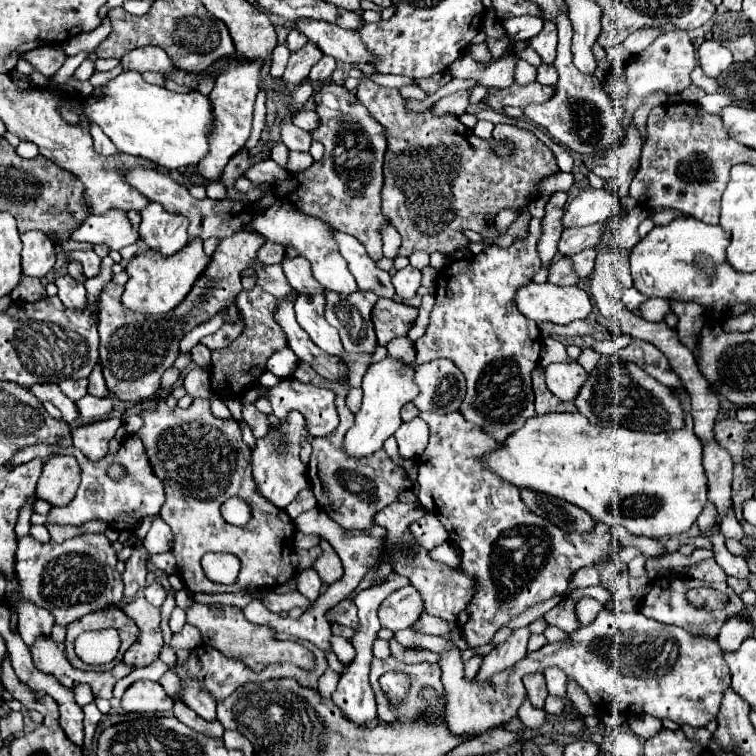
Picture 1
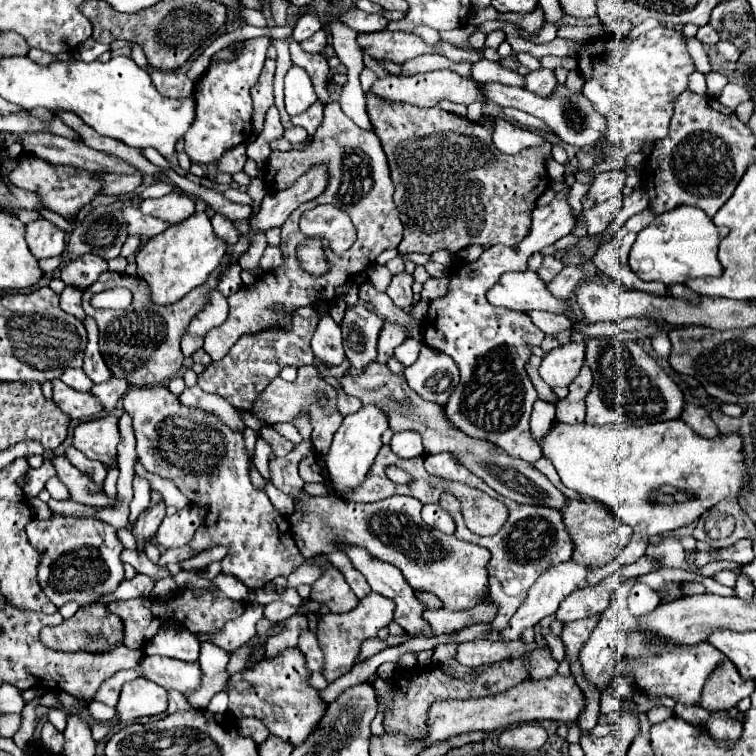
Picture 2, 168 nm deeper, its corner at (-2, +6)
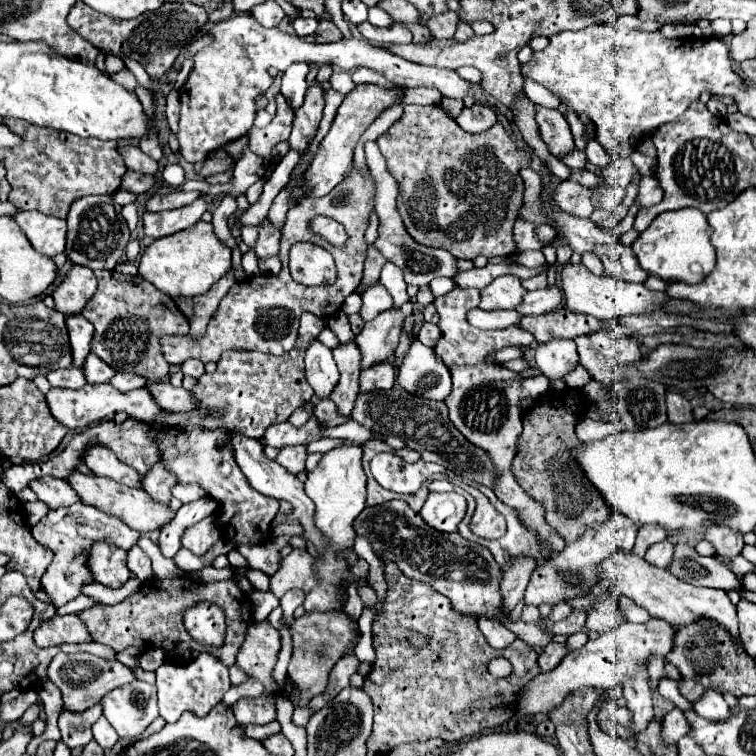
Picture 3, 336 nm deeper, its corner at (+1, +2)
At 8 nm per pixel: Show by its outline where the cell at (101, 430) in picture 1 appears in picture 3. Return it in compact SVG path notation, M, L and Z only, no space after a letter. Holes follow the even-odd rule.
M93 446L87 454L85 454L85 464L97 474L97 476L107 476L111 480L117 480L125 486L131 486L131 488L141 488L141 476L129 468L127 464L119 462L117 456L103 448L103 446Z

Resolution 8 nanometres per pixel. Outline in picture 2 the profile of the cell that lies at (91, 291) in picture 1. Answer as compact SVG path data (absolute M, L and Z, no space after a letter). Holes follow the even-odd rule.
M84 318L84 326L86 326L86 332L88 332L88 346L86 346L86 354L84 354L84 372L88 374L88 378L94 382L94 384L100 384L100 382L106 382L112 374L110 370L106 368L104 364L104 358L98 350L98 330L96 330L96 322L92 322L92 318Z

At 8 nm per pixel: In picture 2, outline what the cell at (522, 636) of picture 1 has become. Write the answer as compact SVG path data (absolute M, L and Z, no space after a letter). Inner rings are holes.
M574 560L564 562L564 564L560 564L560 566L552 566L552 570L544 572L544 574L536 580L536 584L528 590L528 596L526 596L524 604L514 612L514 616L512 616L510 622L508 622L508 626L500 632L500 642L516 642L516 640L520 640L524 630L534 628L542 618L554 614L554 612L558 610L558 604L562 602L562 598L566 598L566 596L572 594L574 590L584 588L584 584L586 584L586 574L588 574L586 568L580 566L580 564L576 564Z

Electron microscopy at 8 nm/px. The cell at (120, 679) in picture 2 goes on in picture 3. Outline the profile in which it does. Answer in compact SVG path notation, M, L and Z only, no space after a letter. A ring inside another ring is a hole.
M93 706L81 714L71 714L63 712L59 718L59 730L61 730L61 740L71 748L85 746L93 740L91 736L91 726L97 722L101 716L101 706Z

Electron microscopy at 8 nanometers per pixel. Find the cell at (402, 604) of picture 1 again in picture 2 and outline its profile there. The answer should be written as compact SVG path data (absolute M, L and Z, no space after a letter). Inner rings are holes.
M370 592L364 600L360 600L360 604L354 610L350 610L346 614L330 612L330 614L322 616L322 620L318 622L318 642L326 656L324 676L328 682L334 682L336 678L340 678L352 670L352 666L356 664L356 658L360 654L362 642L368 638L374 638L380 628L388 626L394 620L394 610L396 610L396 604L392 602L392 598L384 598L382 594Z

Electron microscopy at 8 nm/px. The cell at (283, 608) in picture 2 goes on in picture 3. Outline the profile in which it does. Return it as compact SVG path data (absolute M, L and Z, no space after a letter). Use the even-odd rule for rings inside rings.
M199 654L193 662L175 664L165 662L155 670L157 692L159 692L159 714L165 722L177 722L183 712L193 712L197 716L209 714L209 710L221 702L223 694L231 688L229 668L223 666L211 654Z

